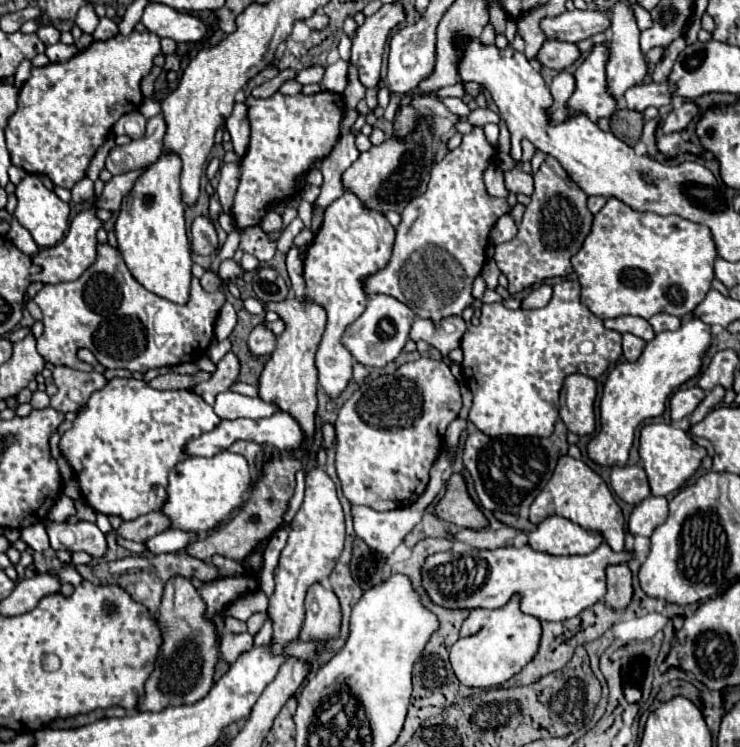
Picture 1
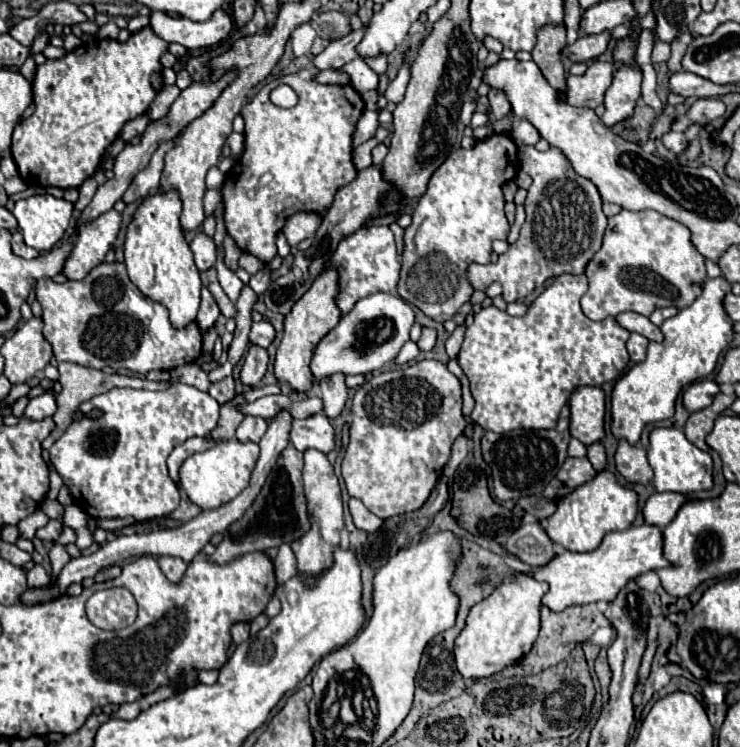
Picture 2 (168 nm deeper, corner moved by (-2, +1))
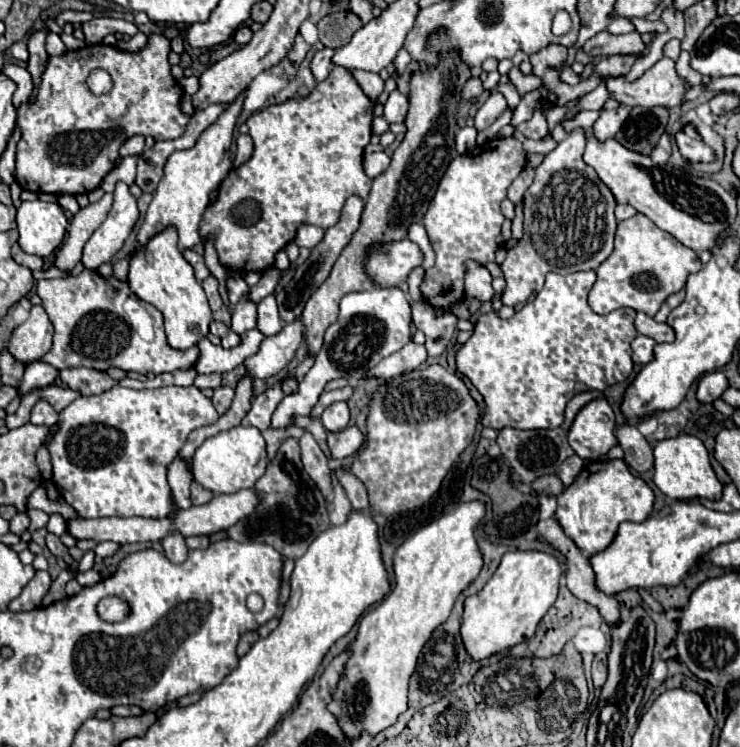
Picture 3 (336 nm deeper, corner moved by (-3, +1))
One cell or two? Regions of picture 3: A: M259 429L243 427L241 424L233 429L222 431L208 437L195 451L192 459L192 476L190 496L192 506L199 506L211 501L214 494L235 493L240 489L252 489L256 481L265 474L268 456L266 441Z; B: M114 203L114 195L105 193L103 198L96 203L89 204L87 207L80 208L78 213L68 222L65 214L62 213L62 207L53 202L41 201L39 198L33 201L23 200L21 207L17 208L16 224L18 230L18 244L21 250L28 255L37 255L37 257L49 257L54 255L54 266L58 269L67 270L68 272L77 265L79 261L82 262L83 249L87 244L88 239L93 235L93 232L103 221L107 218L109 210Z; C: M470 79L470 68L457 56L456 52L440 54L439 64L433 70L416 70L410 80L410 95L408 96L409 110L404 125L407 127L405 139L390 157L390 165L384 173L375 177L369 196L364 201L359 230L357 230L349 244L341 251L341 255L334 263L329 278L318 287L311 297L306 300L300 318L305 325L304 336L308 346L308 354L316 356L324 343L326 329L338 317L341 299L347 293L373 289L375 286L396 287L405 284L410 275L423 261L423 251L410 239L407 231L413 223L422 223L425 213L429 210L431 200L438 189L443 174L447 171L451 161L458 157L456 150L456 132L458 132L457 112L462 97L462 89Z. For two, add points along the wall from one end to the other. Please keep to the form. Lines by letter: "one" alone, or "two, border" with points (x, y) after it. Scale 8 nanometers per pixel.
A: two, border (194, 480), (204, 486), (214, 493)
B: two, border (68, 222), (65, 237), (55, 254)
C: two, border (406, 239), (380, 244), (366, 255), (365, 271), (376, 285)

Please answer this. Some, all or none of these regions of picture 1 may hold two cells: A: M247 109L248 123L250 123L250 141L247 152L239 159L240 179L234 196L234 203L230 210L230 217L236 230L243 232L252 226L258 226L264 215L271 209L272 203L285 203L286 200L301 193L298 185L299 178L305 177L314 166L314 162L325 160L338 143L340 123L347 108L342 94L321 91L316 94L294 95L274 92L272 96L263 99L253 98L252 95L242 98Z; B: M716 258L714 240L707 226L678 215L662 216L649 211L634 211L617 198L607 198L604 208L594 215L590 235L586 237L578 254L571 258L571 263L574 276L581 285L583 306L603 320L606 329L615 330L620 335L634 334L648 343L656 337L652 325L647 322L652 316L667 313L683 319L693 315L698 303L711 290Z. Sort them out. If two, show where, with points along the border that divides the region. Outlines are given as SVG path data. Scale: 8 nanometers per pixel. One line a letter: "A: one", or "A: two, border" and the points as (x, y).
A: one
B: two, border (603, 321), (607, 318), (623, 314), (637, 315), (646, 321)

